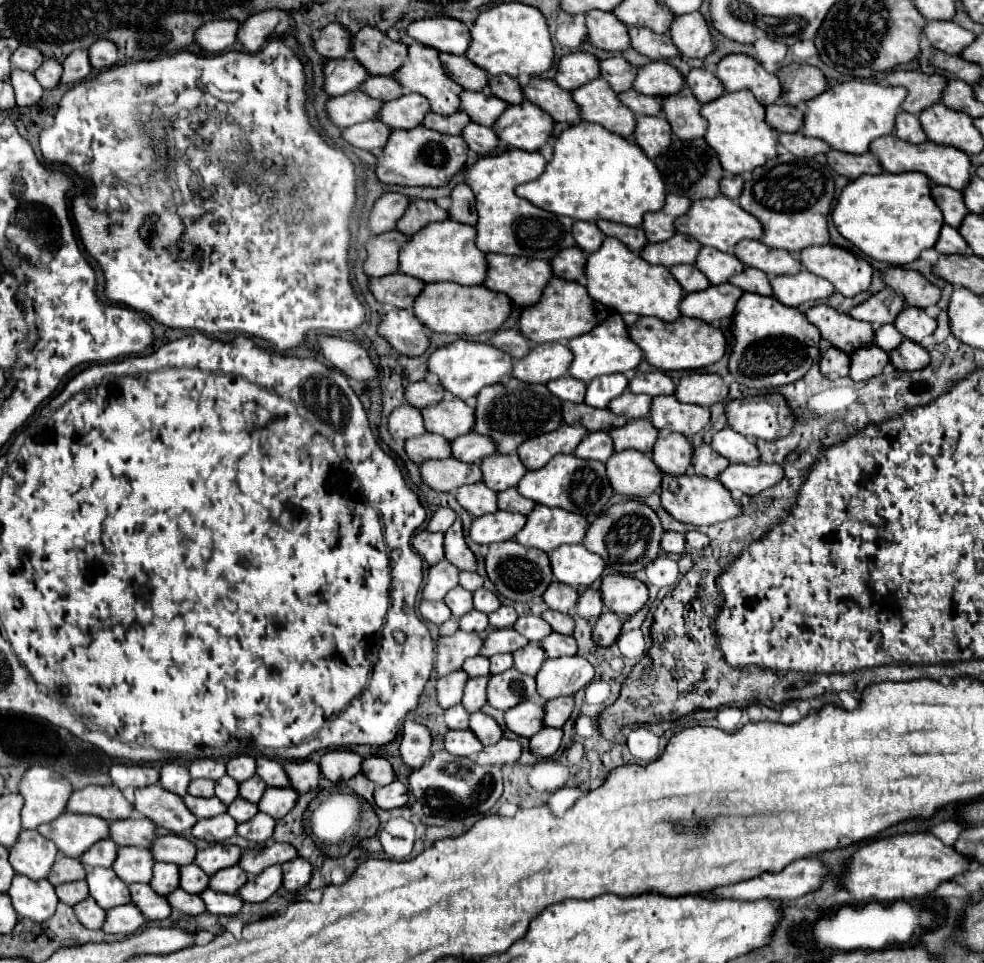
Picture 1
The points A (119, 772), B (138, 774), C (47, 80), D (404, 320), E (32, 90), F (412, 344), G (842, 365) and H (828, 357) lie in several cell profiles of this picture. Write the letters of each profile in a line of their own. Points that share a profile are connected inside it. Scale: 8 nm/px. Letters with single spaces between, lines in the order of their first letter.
A B
C
D F
E
G H

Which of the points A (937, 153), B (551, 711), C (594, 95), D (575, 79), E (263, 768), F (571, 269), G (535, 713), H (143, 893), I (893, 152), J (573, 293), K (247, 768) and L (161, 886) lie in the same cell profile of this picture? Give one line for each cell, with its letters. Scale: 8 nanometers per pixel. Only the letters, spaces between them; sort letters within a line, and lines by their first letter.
A I
B
C
D
E
F
G
H
J
K
L

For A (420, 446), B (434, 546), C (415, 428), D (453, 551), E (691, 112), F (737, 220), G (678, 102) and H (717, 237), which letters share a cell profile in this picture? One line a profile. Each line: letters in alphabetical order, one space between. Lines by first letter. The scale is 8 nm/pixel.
A
B
C
D
E G
F H

